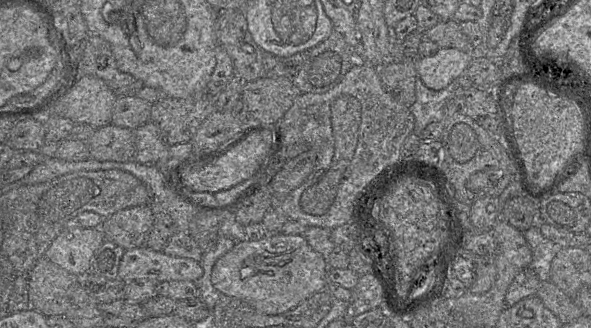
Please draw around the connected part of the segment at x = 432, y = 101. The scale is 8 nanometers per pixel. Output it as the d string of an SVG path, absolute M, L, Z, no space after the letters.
M417 75L416 100L410 106L414 117L414 134L420 136L424 128L433 122L441 122L444 118L444 106L452 98L455 90L460 87L457 79L441 91L428 89Z

